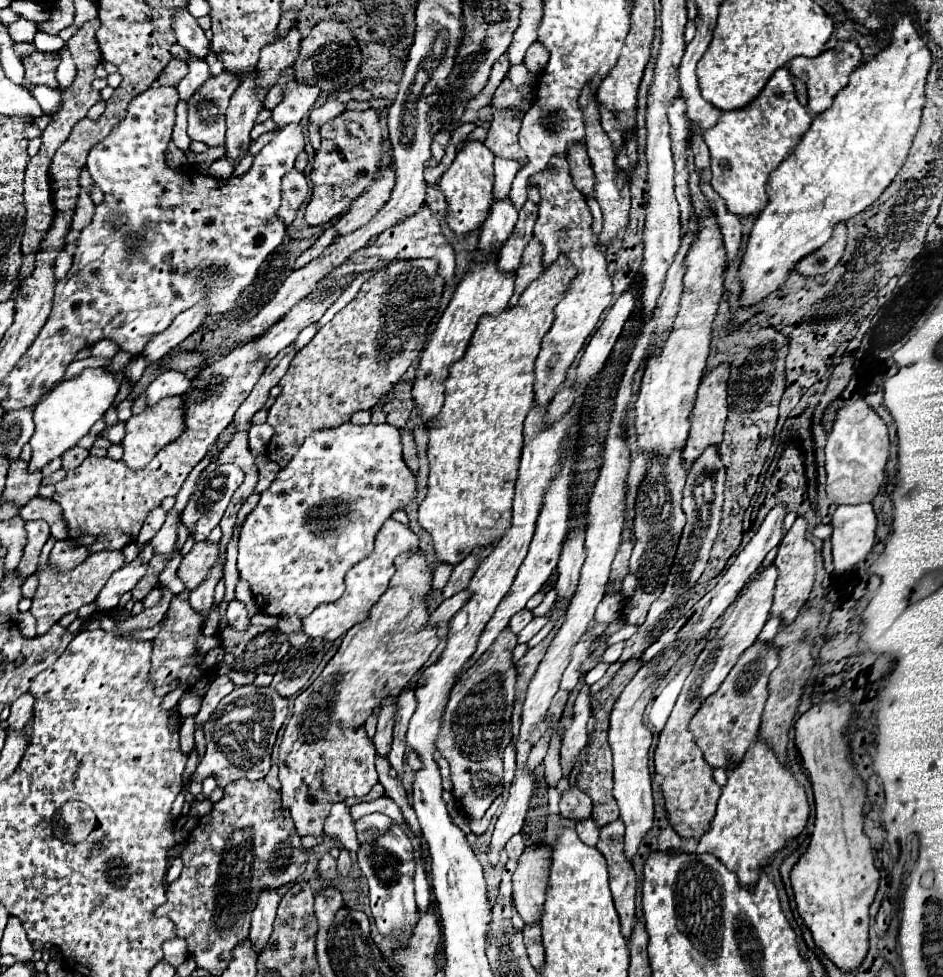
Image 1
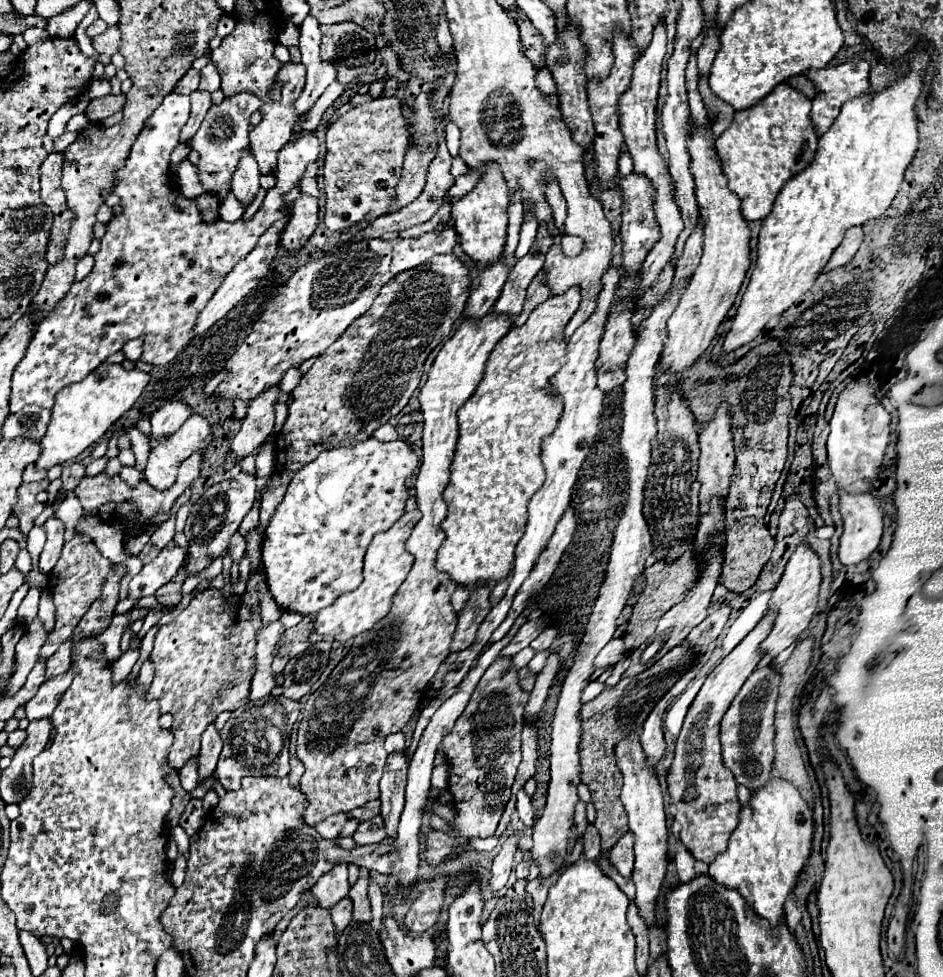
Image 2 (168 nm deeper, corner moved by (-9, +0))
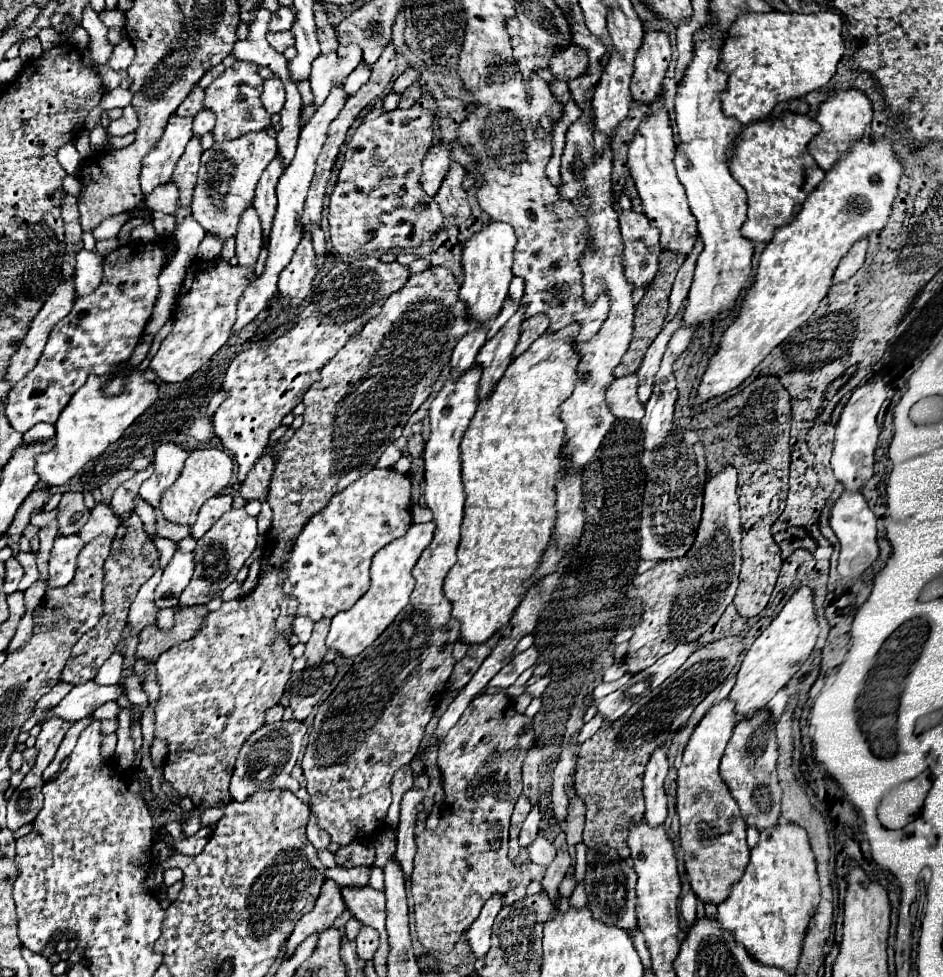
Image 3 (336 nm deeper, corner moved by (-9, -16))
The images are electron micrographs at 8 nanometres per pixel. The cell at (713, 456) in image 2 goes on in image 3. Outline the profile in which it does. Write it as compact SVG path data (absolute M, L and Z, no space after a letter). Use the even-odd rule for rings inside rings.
M725 466L705 484L703 518L695 544L683 560L663 560L655 568L639 574L631 594L643 602L641 622L633 628L627 650L627 670L637 674L651 666L657 658L671 652L681 640L695 640L711 628L723 610L731 604L741 568L741 524L737 502L737 472Z

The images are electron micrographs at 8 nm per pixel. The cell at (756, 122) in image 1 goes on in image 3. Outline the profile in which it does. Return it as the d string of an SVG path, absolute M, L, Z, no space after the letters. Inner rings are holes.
M783 112L781 116L767 116L749 124L735 138L735 144L729 148L727 164L733 178L747 192L747 220L741 226L745 238L767 244L773 238L773 230L793 220L795 214L799 214L803 200L823 180L825 172L807 152L807 144L817 132L819 126L813 118Z

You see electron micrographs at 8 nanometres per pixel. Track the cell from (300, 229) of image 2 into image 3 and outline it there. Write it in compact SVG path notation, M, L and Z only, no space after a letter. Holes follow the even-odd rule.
M307 232L299 242L293 260L279 274L279 292L285 298L287 306L295 308L311 294L311 282L315 274L317 274L317 264L315 264L313 238Z

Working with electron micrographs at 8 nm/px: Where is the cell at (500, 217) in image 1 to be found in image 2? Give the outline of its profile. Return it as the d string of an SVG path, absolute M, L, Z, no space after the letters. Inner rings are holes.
M503 258L499 262L495 262L495 264L491 264L489 268L483 268L479 272L481 284L469 296L463 318L479 322L493 308L493 304L499 300L507 276L509 276L509 266L503 264Z

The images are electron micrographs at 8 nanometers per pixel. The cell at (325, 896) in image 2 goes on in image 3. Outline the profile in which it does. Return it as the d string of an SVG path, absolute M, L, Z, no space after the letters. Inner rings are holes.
M325 880L321 894L315 902L315 908L309 914L303 914L299 922L295 924L293 934L287 940L287 956L293 954L297 944L301 944L307 936L319 934L325 928L331 928L335 918L345 910L343 896L341 896L341 886L333 880Z

